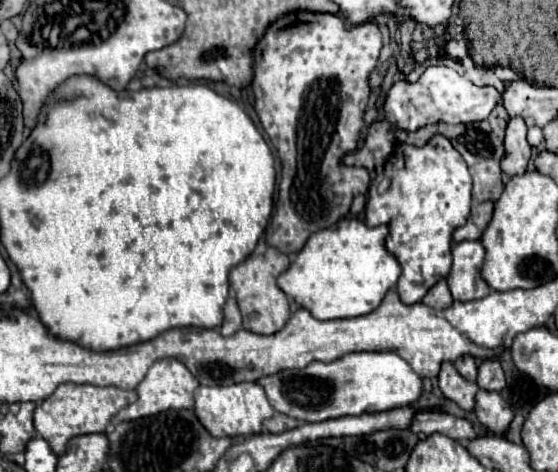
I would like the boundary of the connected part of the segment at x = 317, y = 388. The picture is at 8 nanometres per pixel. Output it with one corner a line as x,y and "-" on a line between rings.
352,352
336,362
312,362
302,370
284,370
272,376
260,378
260,384
264,386
270,404
274,410
296,418
298,422
322,422
328,418
340,418
340,416
358,416
364,412
382,412
392,410
398,406
410,406
422,396
422,376
414,374
410,364
400,358
396,352

